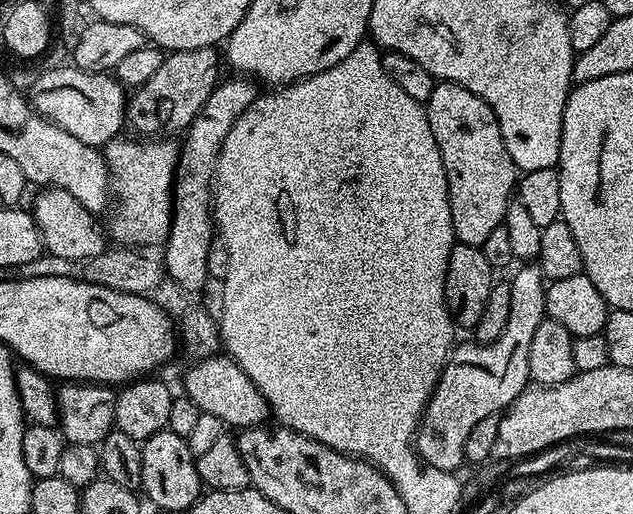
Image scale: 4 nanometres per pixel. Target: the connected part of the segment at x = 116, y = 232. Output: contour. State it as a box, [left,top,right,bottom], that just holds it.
[103,139,179,247]

